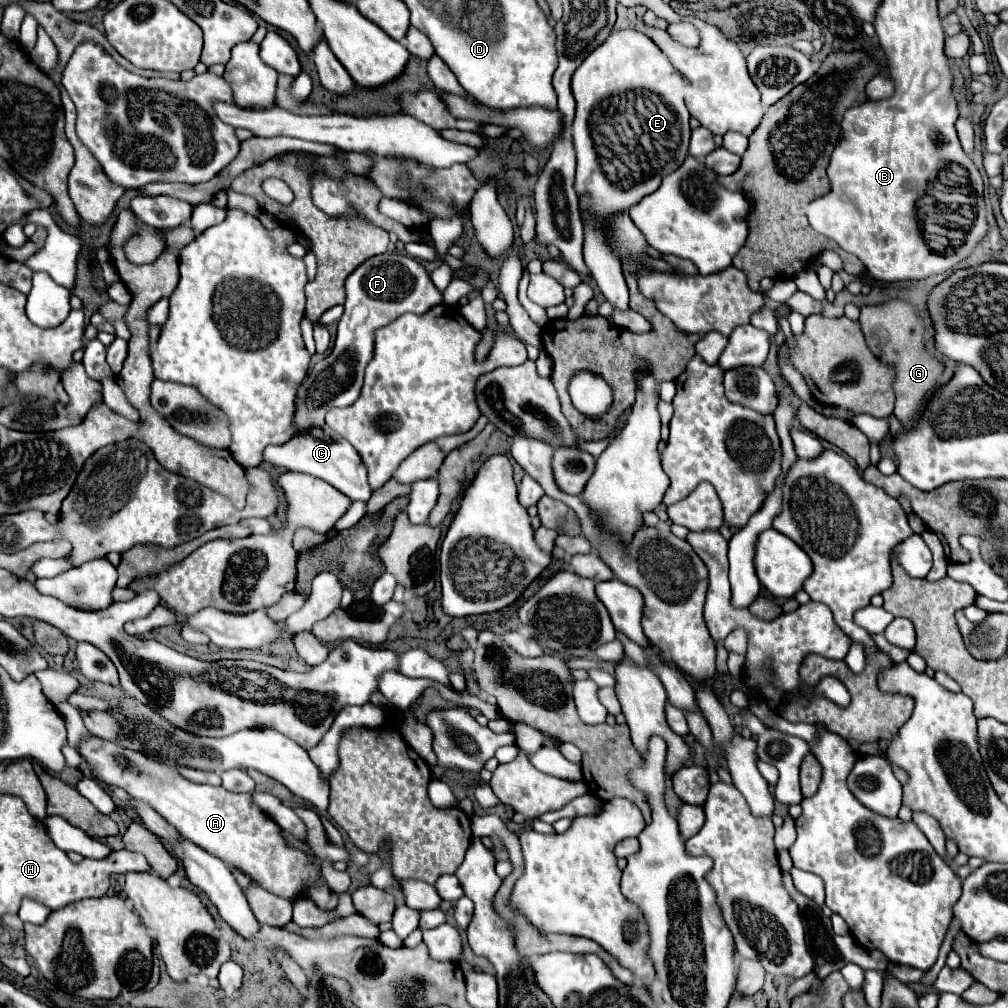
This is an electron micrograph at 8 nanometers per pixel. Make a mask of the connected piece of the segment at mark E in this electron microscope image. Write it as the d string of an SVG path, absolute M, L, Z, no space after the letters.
M622 29L622 31L614 31L608 35L608 39L596 47L584 61L582 65L576 69L576 73L572 75L572 93L576 97L576 119L572 123L572 143L574 143L574 151L576 151L576 161L578 161L578 167L576 167L576 191L580 197L586 197L584 199L584 207L588 209L590 215L596 215L596 221L602 221L602 219L610 219L612 215L620 213L620 211L626 211L630 209L634 203L638 203L642 197L654 193L658 187L660 187L660 181L664 175L676 171L676 167L684 161L684 157L688 155L688 141L690 141L690 113L686 109L686 103L684 103L684 89L688 87L688 79L684 79L674 67L672 63L668 61L668 57L660 51L660 47L644 33L636 31L636 29Z

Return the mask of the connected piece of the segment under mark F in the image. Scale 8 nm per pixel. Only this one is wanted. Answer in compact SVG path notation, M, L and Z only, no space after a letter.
M394 253L374 255L356 267L346 279L346 303L344 315L338 321L336 345L324 361L318 361L308 379L298 389L296 399L296 427L298 433L308 431L314 425L324 423L324 415L330 407L348 407L360 397L364 369L374 355L374 331L396 321L404 313L426 313L434 305L440 305L442 293L434 287L428 271L412 257L398 257Z

